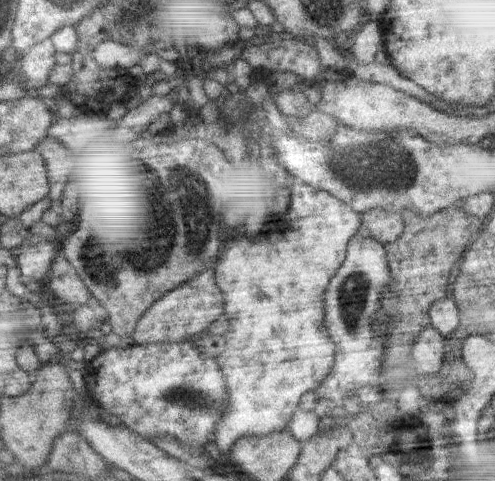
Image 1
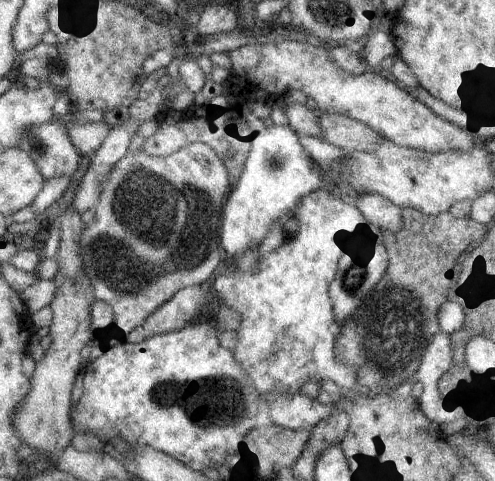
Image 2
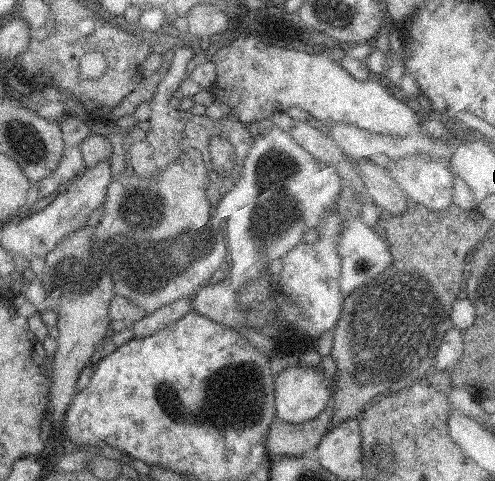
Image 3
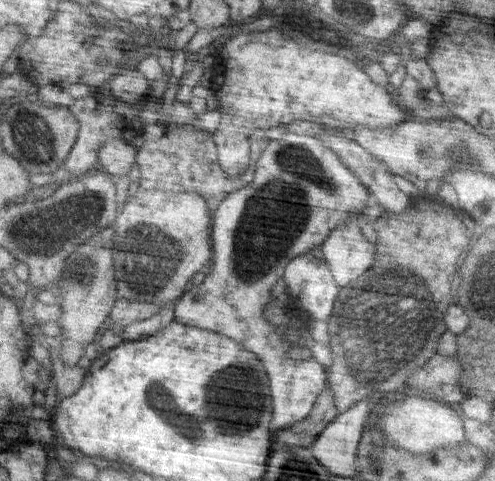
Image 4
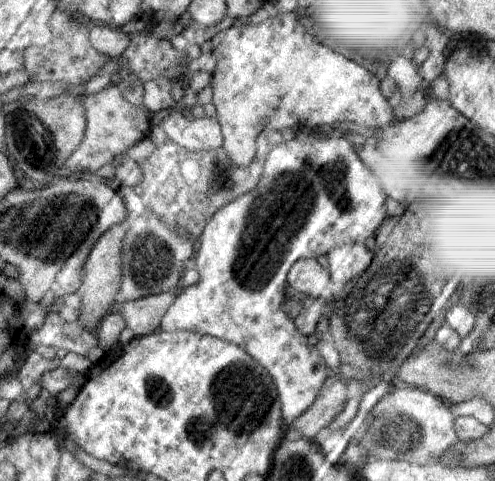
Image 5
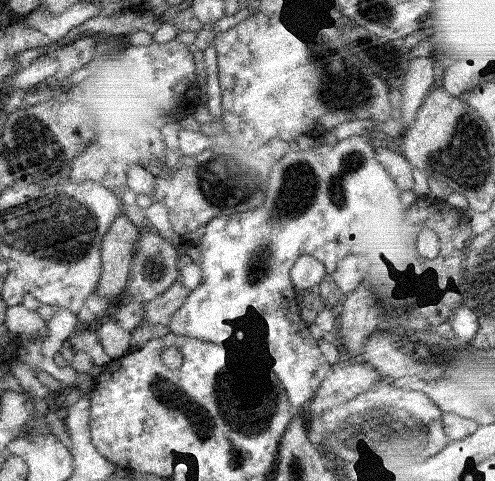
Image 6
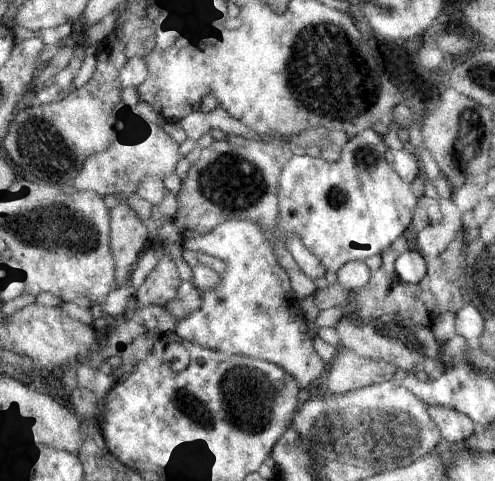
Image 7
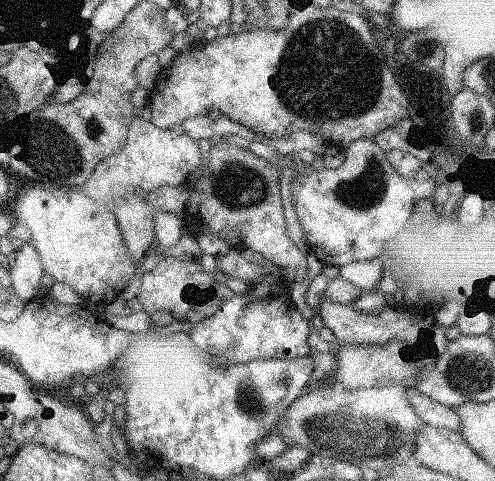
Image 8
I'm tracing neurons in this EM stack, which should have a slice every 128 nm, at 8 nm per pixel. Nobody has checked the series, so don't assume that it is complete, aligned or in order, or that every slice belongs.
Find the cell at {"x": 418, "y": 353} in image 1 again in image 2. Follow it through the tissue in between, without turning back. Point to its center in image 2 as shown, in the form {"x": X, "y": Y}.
{"x": 438, "y": 360}

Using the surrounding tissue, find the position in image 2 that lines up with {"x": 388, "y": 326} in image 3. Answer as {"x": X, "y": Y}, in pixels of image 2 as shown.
{"x": 380, "y": 330}

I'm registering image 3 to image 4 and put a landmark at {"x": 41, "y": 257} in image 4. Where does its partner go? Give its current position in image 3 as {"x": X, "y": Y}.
{"x": 33, "y": 261}

